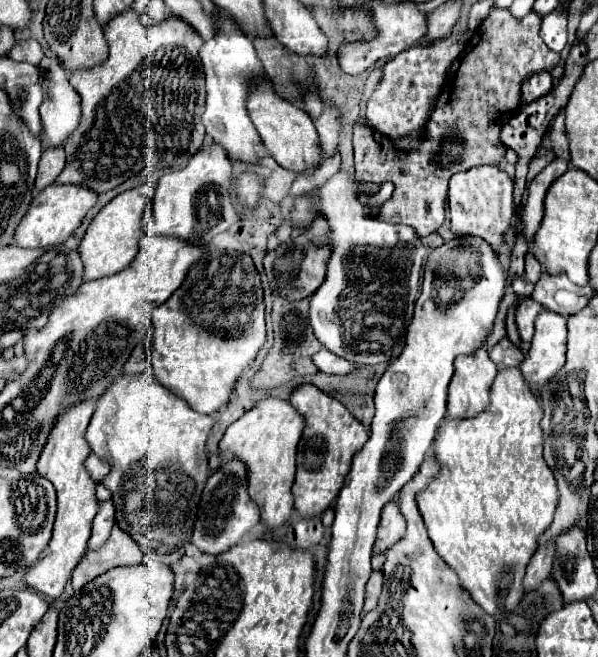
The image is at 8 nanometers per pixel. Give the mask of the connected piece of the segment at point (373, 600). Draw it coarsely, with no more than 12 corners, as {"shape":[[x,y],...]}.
{"shape":[[381,571],[371,573],[365,589],[363,611],[377,605],[383,587]]}

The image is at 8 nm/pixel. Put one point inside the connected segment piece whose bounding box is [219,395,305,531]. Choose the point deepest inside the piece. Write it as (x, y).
(265, 439)

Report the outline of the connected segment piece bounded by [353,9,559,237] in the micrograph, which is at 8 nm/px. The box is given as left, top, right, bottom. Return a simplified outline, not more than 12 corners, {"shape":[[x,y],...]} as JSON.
{"shape":[[491,9],[451,65],[419,151],[355,125],[379,219],[443,225],[449,177],[505,157],[521,79],[559,63],[541,15]]}

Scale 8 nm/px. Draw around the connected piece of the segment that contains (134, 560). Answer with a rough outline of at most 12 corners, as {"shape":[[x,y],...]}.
{"shape":[[117,525],[73,569],[73,589],[119,567],[139,565],[141,547]]}

